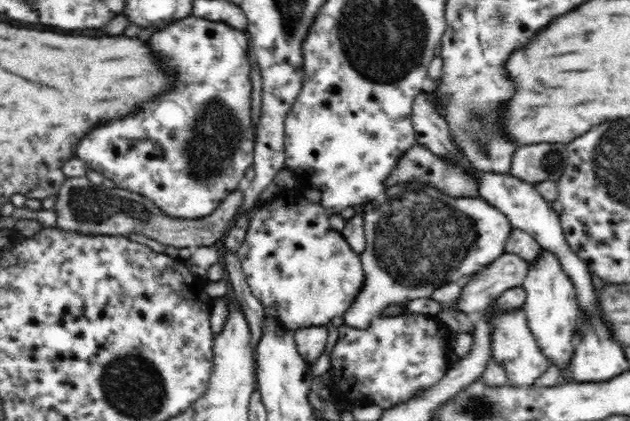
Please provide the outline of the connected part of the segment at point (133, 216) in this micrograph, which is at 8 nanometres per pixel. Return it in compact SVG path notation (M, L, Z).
M87 176L66 178L60 187L56 204L53 209L57 212L55 227L63 230L77 231L83 234L111 234L114 236L128 236L130 233L145 235L165 246L179 248L186 253L199 246L213 246L227 233L229 221L242 211L244 192L242 188L235 190L229 197L219 203L211 215L199 219L177 219L163 213L151 201L137 193L119 188L105 188L94 185Z

